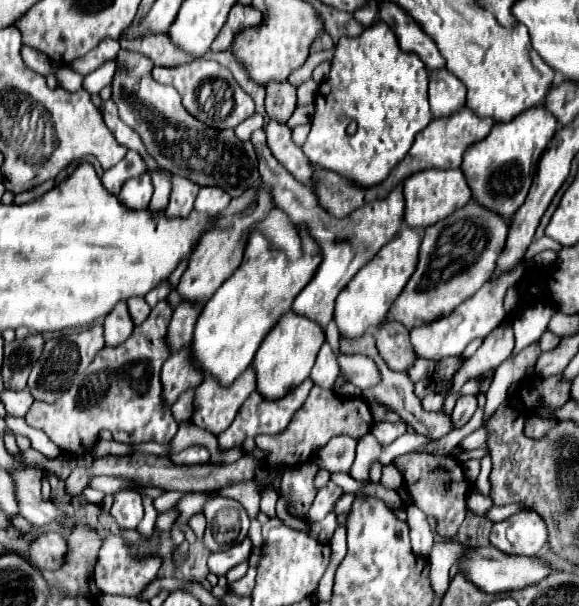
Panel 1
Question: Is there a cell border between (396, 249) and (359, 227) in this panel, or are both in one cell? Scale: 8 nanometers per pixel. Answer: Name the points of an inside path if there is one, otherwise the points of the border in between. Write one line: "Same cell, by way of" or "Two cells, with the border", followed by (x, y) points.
Two cells, with the border (380, 249), (384, 245), (386, 245), (386, 243), (392, 241), (392, 239), (396, 237), (396, 235), (401, 231), (401, 228), (404, 225)

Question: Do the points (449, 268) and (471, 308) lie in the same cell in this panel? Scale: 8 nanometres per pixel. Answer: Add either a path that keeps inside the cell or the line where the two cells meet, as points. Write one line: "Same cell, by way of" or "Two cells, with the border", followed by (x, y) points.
Two cells, with the border (452, 313), (458, 305), (461, 305), (461, 302), (466, 301), (474, 293), (477, 293), (481, 286)

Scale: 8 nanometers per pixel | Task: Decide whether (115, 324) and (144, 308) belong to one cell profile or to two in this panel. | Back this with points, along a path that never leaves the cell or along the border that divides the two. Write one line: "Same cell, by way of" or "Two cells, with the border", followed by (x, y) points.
Two cells, with the border (127, 300), (128, 311), (130, 312), (132, 321), (134, 322), (135, 326)

